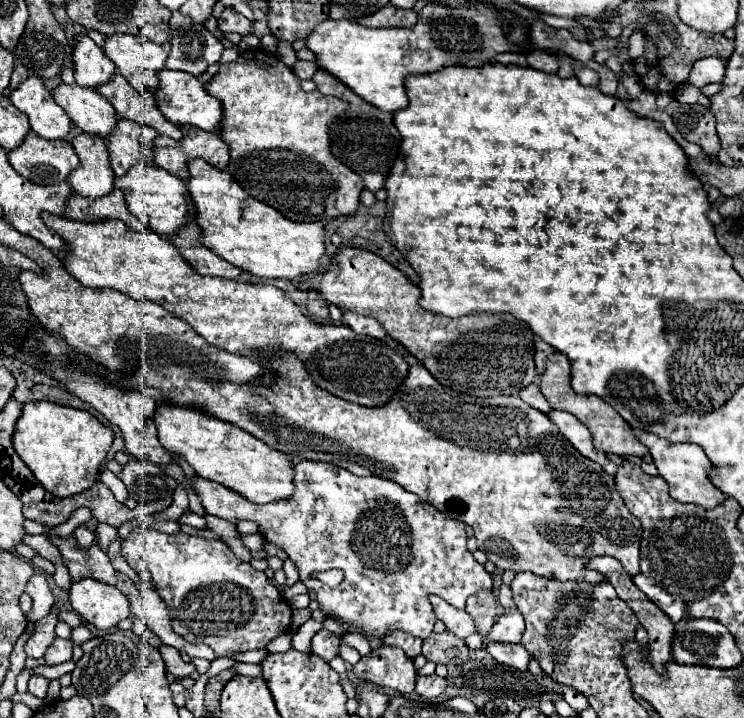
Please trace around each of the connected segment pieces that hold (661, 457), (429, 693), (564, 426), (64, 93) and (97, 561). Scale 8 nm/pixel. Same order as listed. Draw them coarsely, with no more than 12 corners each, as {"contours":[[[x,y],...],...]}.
{"contours":[[[636,436],[674,500],[708,510],[726,500],[696,444]],[[436,674],[416,680],[416,692],[436,698],[448,686],[446,678]],[[572,414],[548,416],[582,456],[602,466],[608,456],[594,448],[592,434]],[[60,84],[54,100],[78,128],[108,138],[120,122],[94,88]],[[50,536],[72,580],[118,582],[110,558],[92,544],[84,550],[68,538]]]}

